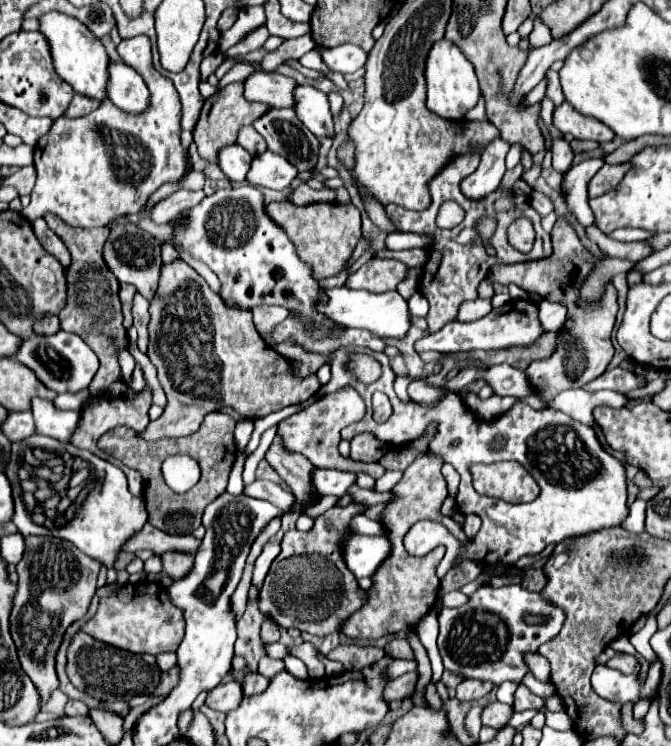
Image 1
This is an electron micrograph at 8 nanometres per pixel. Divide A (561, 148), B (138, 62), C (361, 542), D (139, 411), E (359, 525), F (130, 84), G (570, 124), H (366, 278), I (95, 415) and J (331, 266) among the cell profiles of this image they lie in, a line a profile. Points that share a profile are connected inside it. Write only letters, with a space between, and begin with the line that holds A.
A
B
C
D I
E
F
G
H
J

